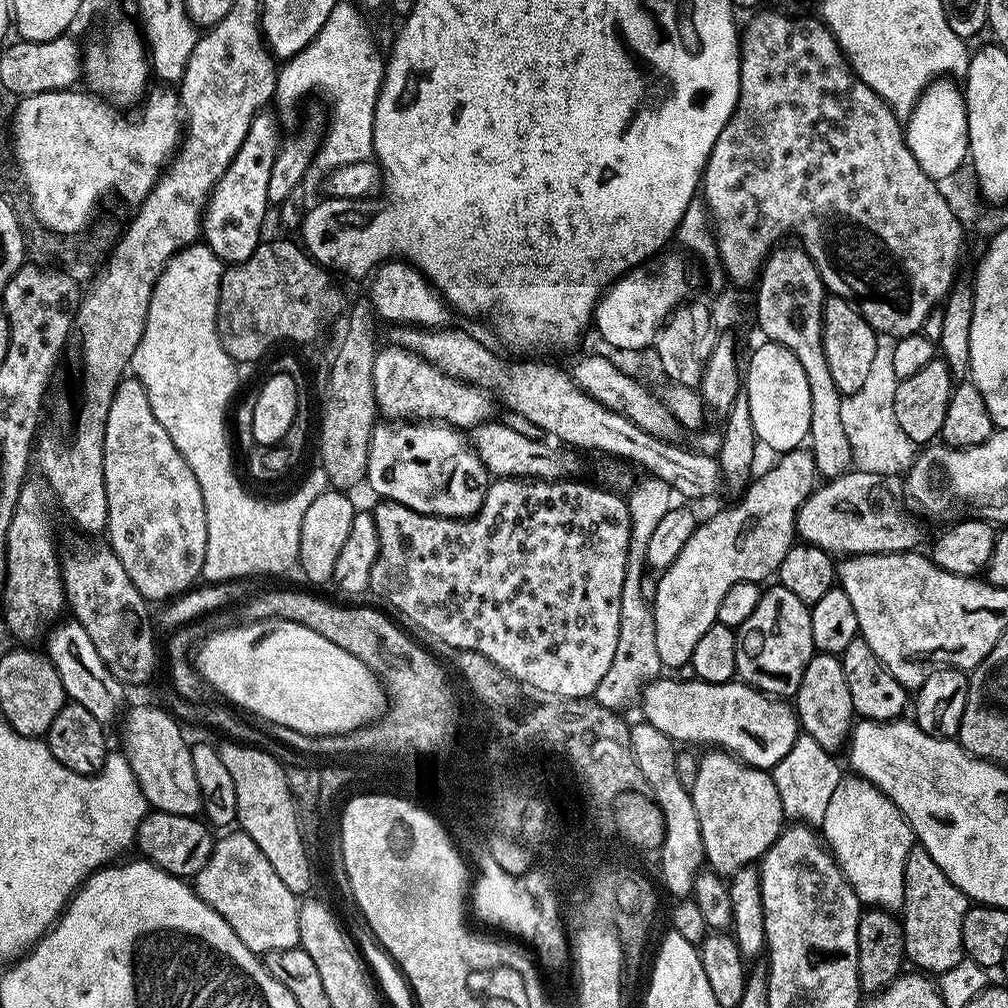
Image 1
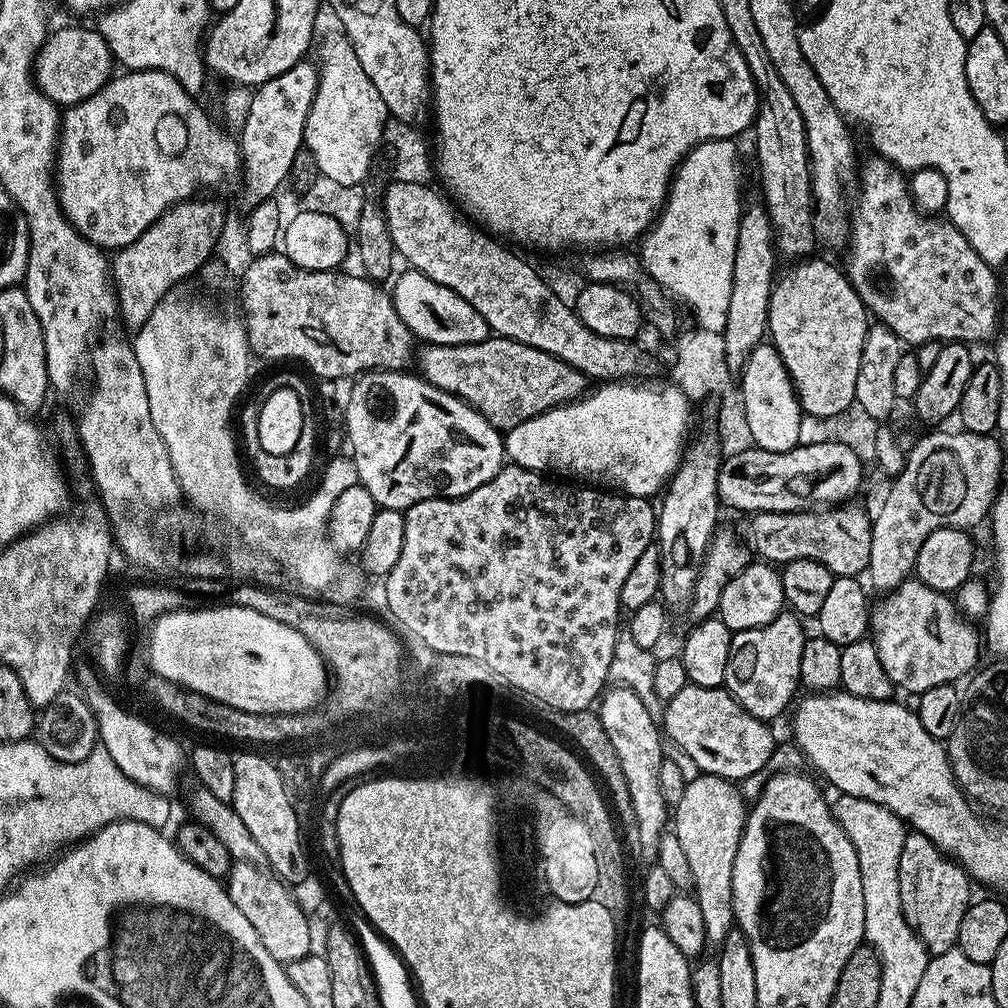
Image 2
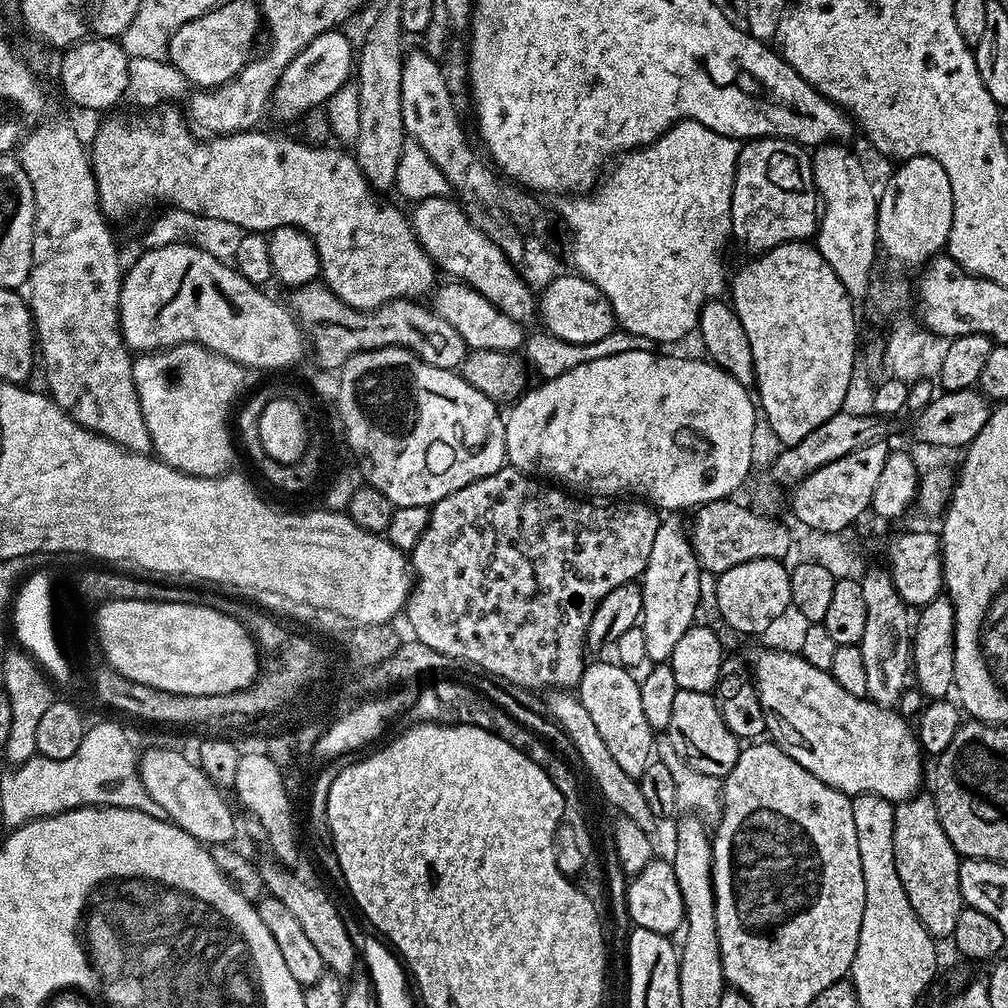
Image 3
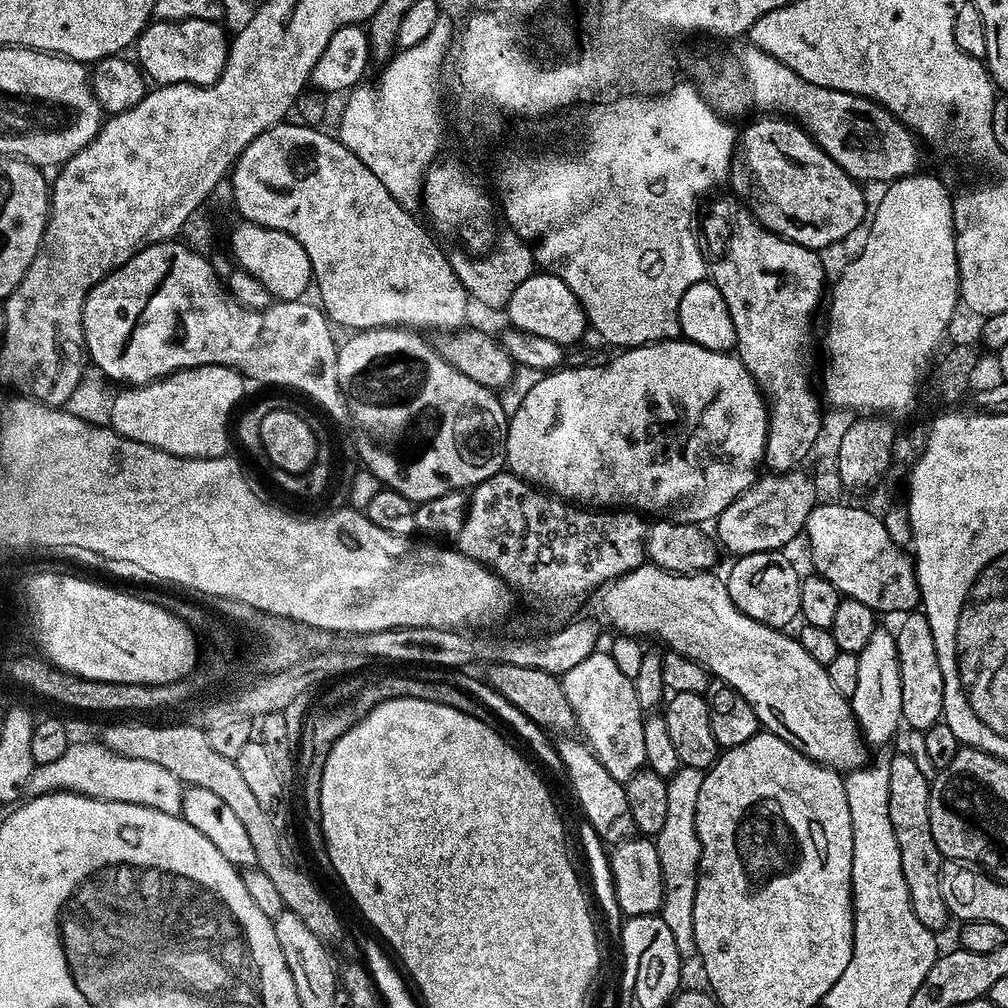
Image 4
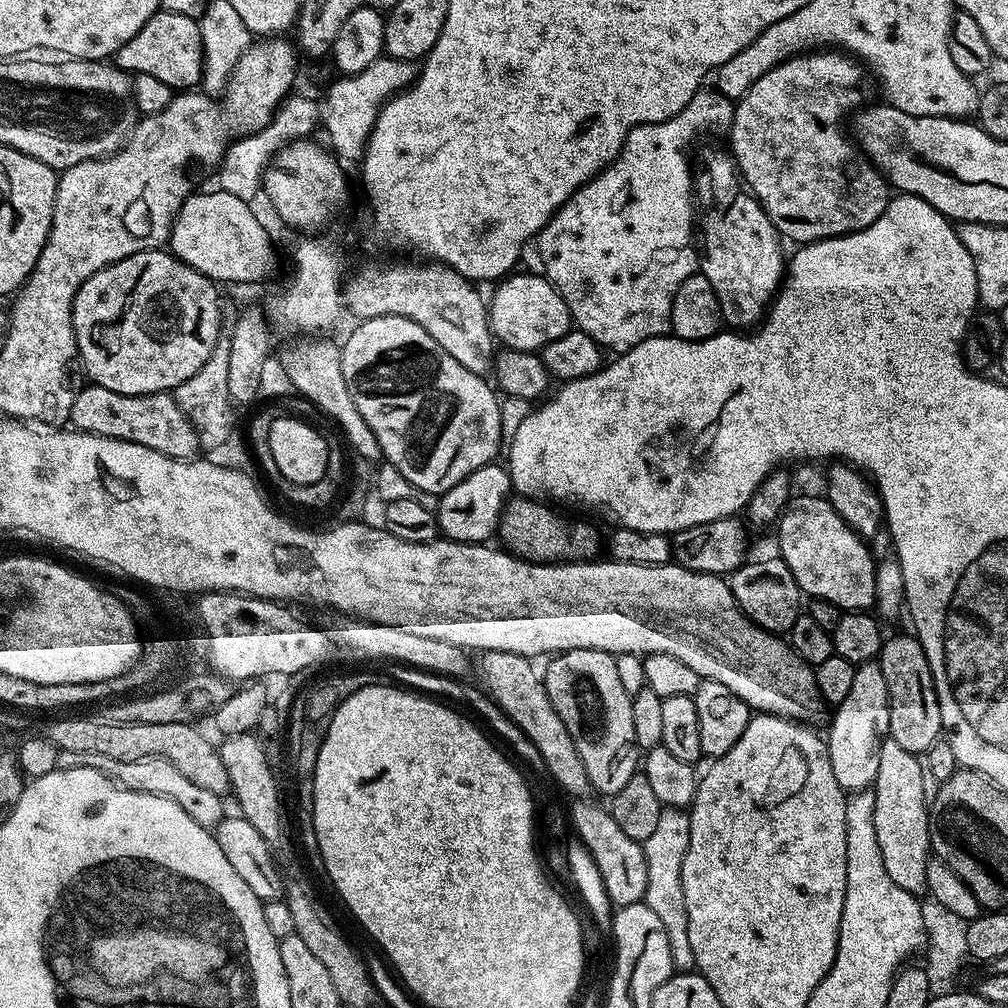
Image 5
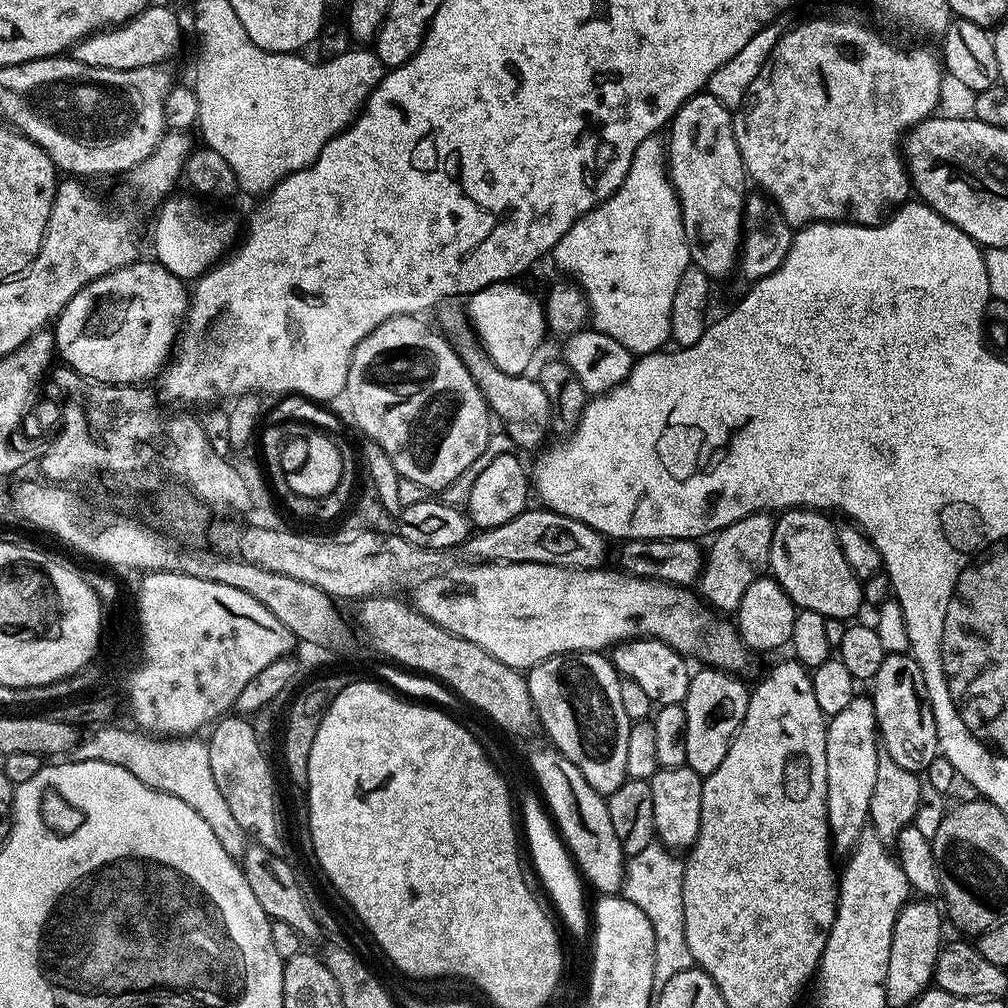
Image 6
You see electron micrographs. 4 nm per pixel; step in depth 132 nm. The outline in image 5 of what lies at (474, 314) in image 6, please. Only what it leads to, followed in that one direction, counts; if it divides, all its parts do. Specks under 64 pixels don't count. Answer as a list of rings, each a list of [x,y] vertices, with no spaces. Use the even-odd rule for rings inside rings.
[[[520,272],[509,274],[495,285],[492,292],[492,300],[487,301],[488,305],[488,327],[492,329],[492,335],[497,341],[504,343],[505,349],[513,348],[523,352],[539,353],[541,348],[545,348],[550,342],[562,338],[573,327],[572,315],[558,290],[548,280],[547,276],[532,272]]]

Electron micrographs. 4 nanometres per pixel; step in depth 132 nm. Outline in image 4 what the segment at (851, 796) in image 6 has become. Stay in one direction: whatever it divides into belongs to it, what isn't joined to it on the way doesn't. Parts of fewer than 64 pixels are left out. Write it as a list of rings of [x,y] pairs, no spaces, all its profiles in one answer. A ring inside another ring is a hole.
[[[884,626],[870,634],[870,642],[856,653],[858,658],[858,687],[850,697],[852,713],[860,734],[869,745],[888,744],[892,735],[902,728],[902,678],[898,674],[898,646],[895,635]]]

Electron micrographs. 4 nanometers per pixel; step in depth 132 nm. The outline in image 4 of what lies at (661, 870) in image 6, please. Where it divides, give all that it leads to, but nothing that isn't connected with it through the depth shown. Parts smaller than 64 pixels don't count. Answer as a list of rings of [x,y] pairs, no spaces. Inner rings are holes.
[[[681,766],[676,773],[667,777],[666,822],[654,838],[658,850],[658,862],[662,866],[664,897],[658,915],[666,922],[670,934],[674,934],[674,946],[681,961],[688,962],[696,956],[694,942],[694,894],[696,880],[700,876],[700,839],[696,829],[698,790],[702,790],[704,772],[698,768]]]

